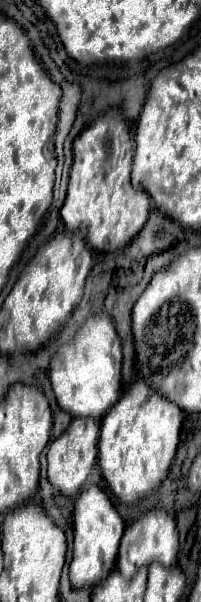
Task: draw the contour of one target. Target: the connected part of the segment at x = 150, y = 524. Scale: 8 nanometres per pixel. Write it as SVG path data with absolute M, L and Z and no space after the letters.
M151 509L147 515L139 517L135 523L127 525L121 547L119 547L119 559L117 569L125 579L131 579L141 567L149 567L151 563L161 563L165 567L177 565L177 551L179 551L179 535L177 525L171 515L167 515L161 509Z

